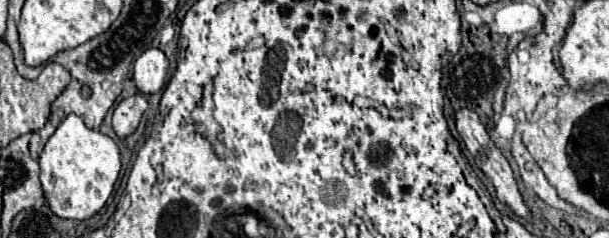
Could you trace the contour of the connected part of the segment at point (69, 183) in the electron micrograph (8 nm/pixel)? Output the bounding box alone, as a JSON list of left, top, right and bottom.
[39,114,121,220]

